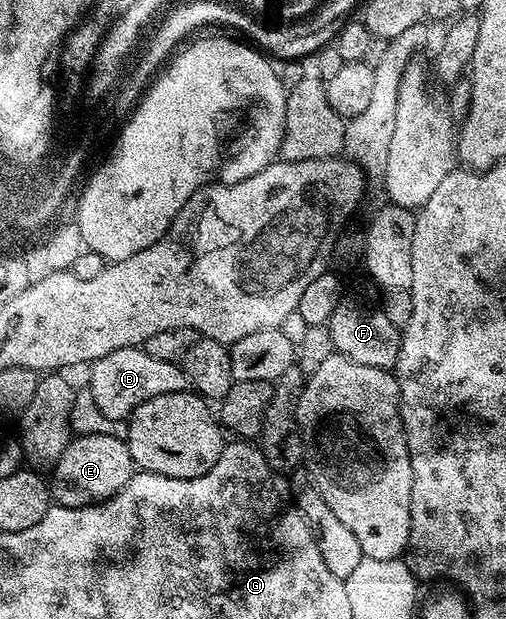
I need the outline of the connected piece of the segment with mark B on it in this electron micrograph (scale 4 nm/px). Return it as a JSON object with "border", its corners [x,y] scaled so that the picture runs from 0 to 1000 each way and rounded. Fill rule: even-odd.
{"border":[[[271,559],[231,562],[215,575],[200,575],[178,586],[180,606],[172,611],[170,635],[180,638],[184,653],[219,679],[249,679],[287,646],[302,640],[326,640],[334,633],[370,630],[374,619],[370,603],[352,585],[302,582],[294,569]]]}

